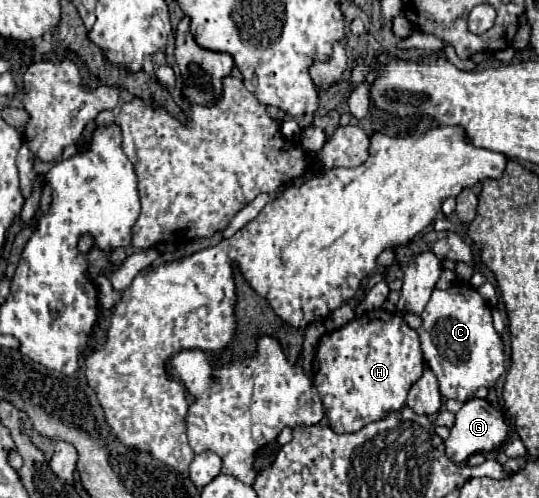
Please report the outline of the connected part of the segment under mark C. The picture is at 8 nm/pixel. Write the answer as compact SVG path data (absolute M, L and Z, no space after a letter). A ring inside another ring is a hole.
M456 283L446 291L434 289L420 317L422 325L416 331L420 335L422 355L438 379L444 399L468 401L478 387L492 387L504 373L502 339L494 331L488 303L474 287Z

